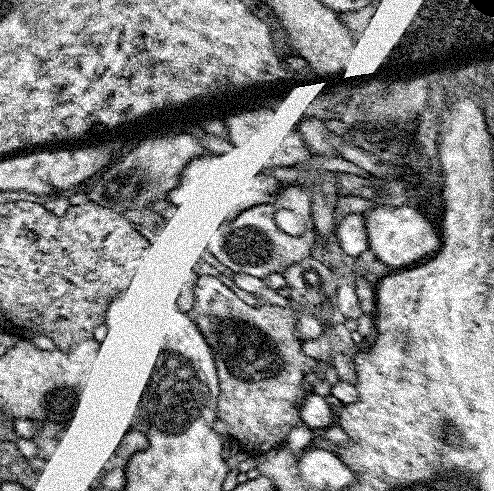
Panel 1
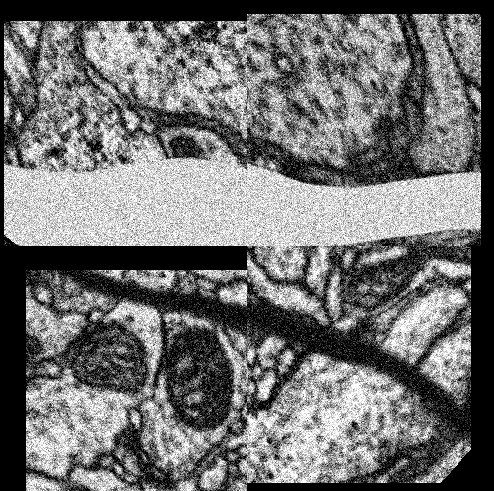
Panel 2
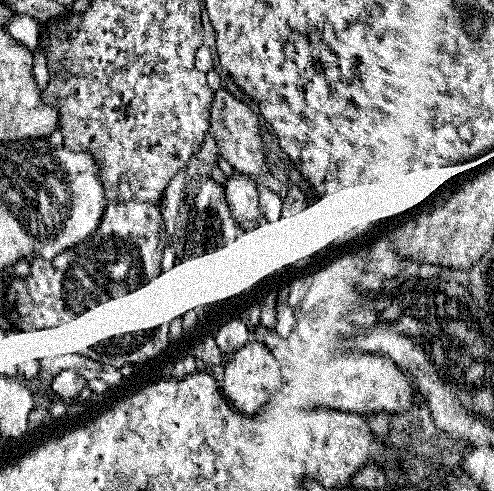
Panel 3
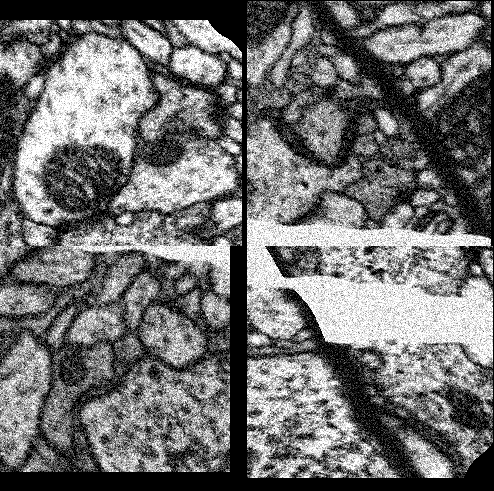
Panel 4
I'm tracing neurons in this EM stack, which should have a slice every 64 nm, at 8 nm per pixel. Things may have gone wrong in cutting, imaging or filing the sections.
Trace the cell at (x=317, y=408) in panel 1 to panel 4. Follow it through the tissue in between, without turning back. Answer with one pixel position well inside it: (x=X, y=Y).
(x=426, y=73)

